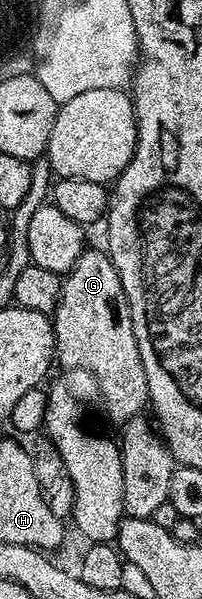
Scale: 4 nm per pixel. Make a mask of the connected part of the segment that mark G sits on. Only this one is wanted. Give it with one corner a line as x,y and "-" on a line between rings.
84,249
83,255
75,261
75,267
67,271
63,278
63,295
59,298
59,306
53,315
53,325
55,328
55,358
67,370
88,370
95,377
95,382
99,385
99,398
103,401
103,410
118,424
126,424
131,418
140,417
148,405
147,381
145,380
145,364
141,364
141,352
137,352
137,336
133,332
133,320
131,319
131,309
125,296
125,288
121,284
121,276
117,276
117,268
112,264
110,257
102,249

